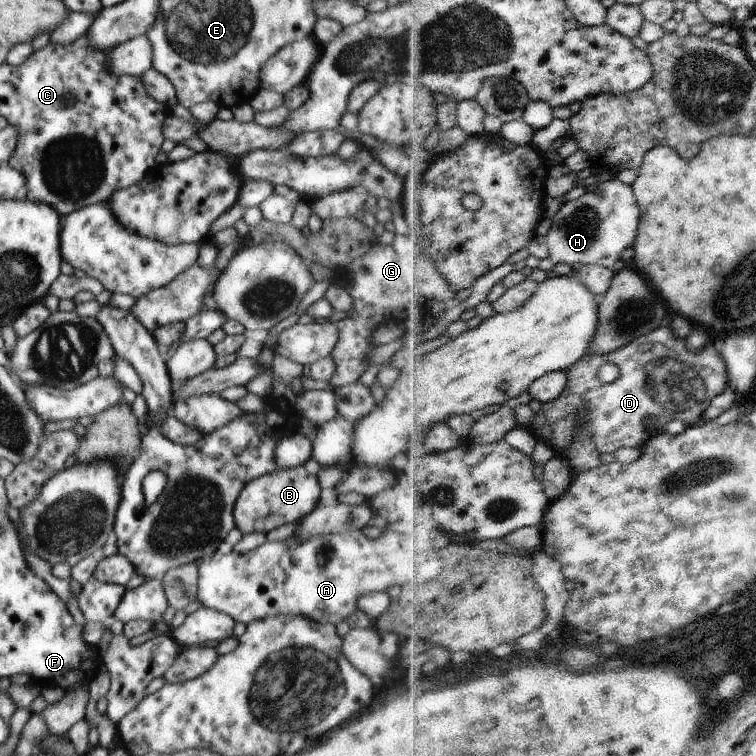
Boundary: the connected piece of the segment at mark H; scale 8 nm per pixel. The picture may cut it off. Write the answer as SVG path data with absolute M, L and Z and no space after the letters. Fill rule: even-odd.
M610 179L578 200L566 203L552 219L552 226L547 234L550 256L558 264L597 264L614 269L622 260L624 250L634 248L640 232L640 218L642 212L633 185Z

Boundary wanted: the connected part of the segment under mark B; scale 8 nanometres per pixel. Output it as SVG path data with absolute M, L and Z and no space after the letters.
M304 465L291 469L278 469L273 473L255 478L246 483L235 502L233 515L237 528L243 534L262 532L292 524L310 514L319 504L321 484L316 475L308 473Z

